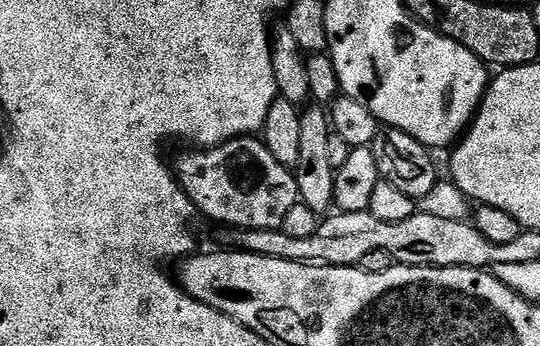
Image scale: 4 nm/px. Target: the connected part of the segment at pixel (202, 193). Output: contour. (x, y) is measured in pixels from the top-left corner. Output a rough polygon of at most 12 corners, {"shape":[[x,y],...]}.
{"shape":[[256,136],[185,152],[175,176],[200,216],[281,229],[296,172]]}

